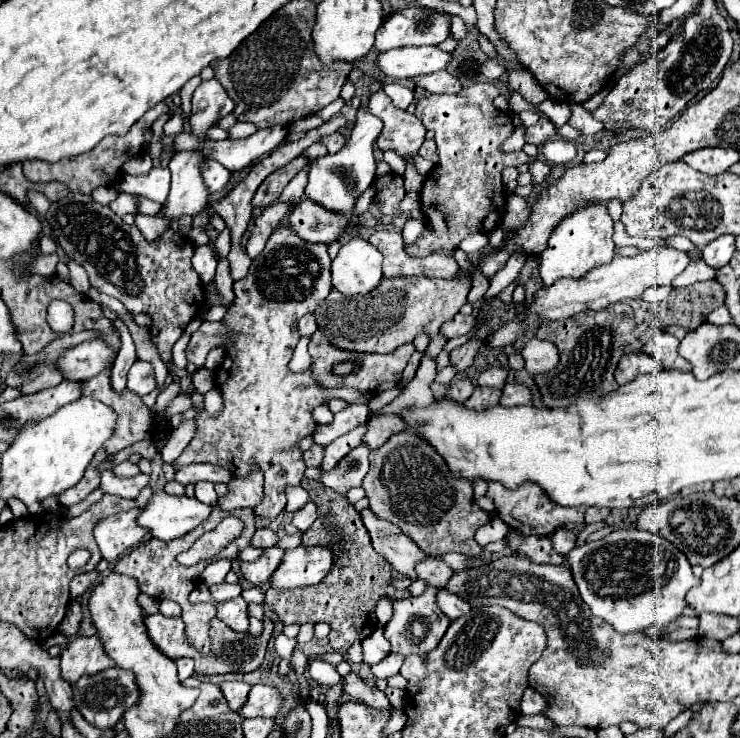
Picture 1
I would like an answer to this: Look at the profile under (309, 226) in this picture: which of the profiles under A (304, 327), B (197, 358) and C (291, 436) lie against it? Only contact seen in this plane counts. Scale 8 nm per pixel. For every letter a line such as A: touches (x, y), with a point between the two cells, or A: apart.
A: apart
B: apart
C: touches (299, 236)

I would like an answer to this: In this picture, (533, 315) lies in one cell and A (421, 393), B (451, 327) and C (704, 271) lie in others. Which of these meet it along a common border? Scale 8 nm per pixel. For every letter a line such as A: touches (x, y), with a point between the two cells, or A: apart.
A: apart
B: apart
C: touches (680, 273)

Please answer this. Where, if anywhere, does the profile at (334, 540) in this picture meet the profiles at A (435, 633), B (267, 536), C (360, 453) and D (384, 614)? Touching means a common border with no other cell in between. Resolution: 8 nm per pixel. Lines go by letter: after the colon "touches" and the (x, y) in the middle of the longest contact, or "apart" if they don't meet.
A: touches (402, 598)
B: apart
C: touches (330, 489)
D: touches (377, 604)

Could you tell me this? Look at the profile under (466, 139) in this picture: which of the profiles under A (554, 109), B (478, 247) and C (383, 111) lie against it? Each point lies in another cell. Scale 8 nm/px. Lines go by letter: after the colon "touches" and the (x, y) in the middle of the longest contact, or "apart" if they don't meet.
A: apart
B: touches (469, 234)
C: touches (421, 121)

